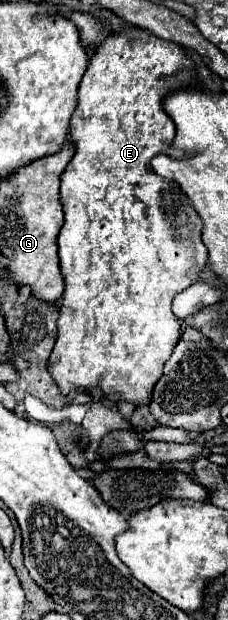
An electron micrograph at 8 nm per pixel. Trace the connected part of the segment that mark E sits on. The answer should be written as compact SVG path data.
M130 29L124 33L114 33L108 35L96 49L94 57L90 59L90 65L82 77L82 83L78 87L78 105L72 113L70 119L70 141L76 147L76 153L72 157L72 161L68 163L66 171L62 173L62 187L60 187L60 203L62 203L62 211L64 211L64 225L58 233L58 255L60 255L60 271L64 277L64 285L66 285L66 293L60 299L60 317L56 321L58 325L58 339L56 345L52 349L52 355L48 359L48 371L52 375L52 379L56 381L56 385L60 387L60 393L68 395L68 391L84 391L90 393L92 389L100 389L104 395L104 399L118 403L118 401L130 401L134 405L146 405L152 399L152 389L156 385L156 381L162 375L162 367L168 361L168 357L172 355L178 339L180 339L180 319L172 313L172 299L184 291L186 287L190 287L192 283L198 281L202 269L208 263L208 251L204 247L202 241L202 219L196 213L196 209L190 207L176 207L182 203L182 191L180 187L176 187L172 181L158 177L152 167L150 161L154 155L158 153L168 153L172 157L184 157L182 151L172 149L172 139L174 139L174 121L168 117L168 113L162 109L162 99L166 93L170 93L172 89L178 87L178 81L174 79L174 75L182 75L182 83L190 85L196 83L194 77L194 63L192 59L178 47L172 45L170 41L164 41L156 35L152 35L146 29Z

